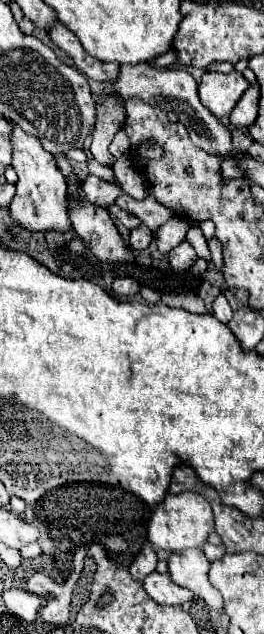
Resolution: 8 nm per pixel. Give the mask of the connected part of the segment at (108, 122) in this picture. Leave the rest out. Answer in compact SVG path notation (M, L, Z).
M100 95L96 97L98 103L98 117L96 117L96 127L92 131L92 147L90 153L92 157L102 163L102 165L112 165L112 155L108 151L108 145L116 131L124 125L126 119L126 109L124 109L124 99L118 95Z

